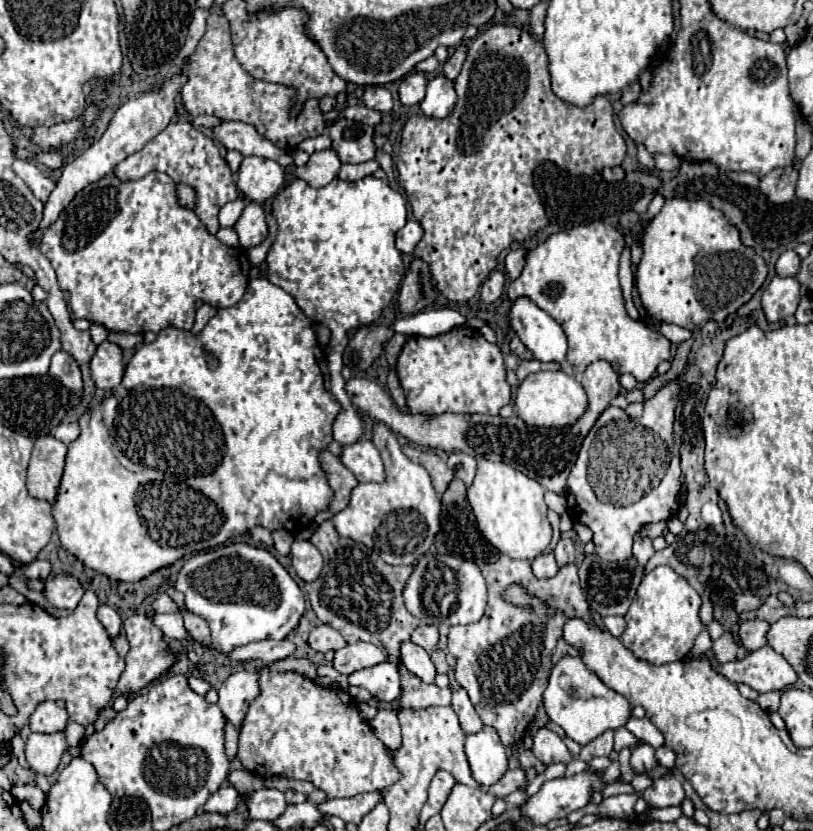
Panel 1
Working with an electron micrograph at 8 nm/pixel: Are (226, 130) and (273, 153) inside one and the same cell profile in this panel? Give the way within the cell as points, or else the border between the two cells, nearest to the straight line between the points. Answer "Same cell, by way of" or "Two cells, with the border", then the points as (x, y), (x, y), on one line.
Same cell, by way of (233, 125)

